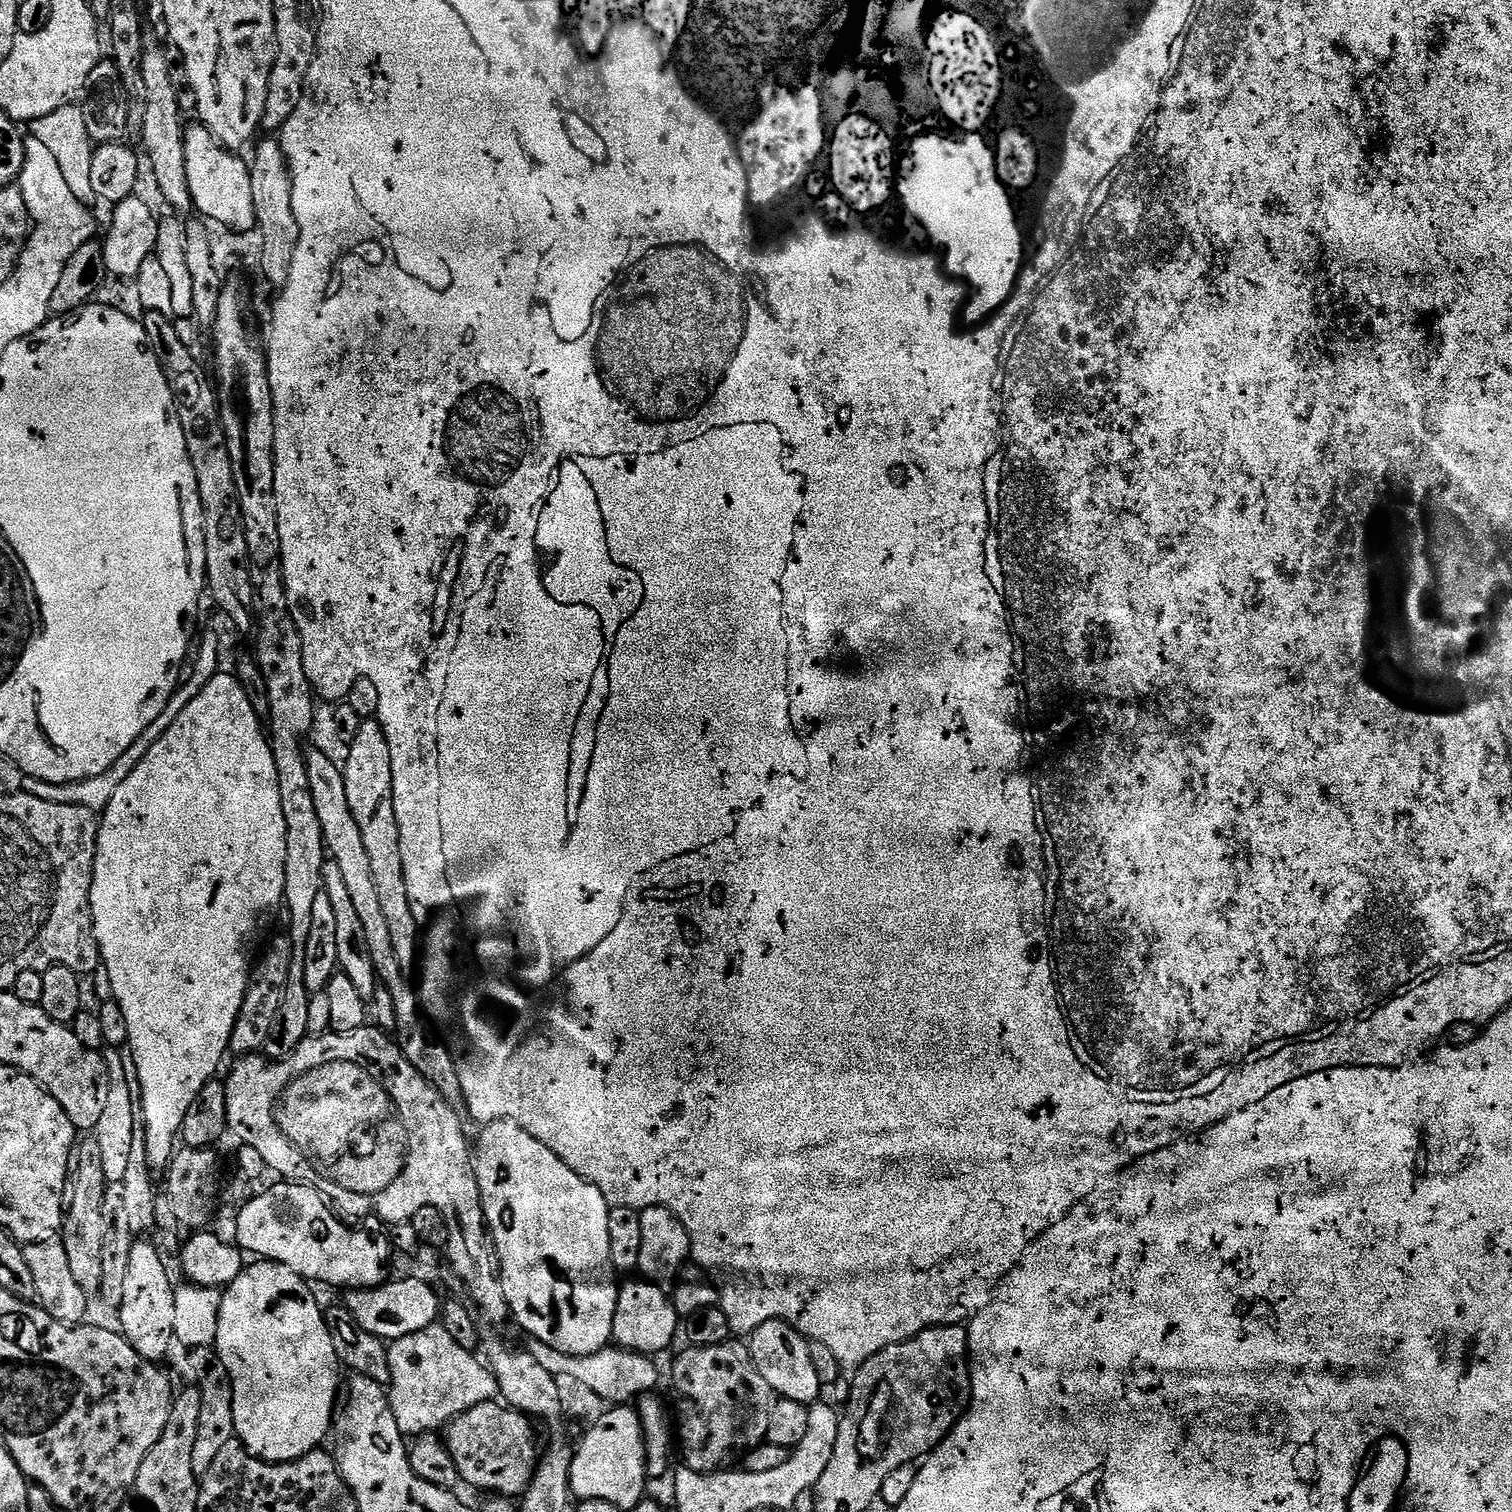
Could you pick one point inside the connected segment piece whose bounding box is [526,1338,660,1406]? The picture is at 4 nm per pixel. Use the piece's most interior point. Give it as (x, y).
(615, 1374)

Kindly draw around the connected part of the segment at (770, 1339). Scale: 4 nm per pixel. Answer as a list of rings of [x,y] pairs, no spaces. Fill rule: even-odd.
[[[784,1320],[762,1322],[762,1326],[758,1326],[750,1333],[750,1347],[762,1378],[770,1382],[777,1397],[809,1406],[821,1399],[822,1385],[818,1378],[818,1370],[814,1366],[812,1344],[794,1324],[788,1324]]]

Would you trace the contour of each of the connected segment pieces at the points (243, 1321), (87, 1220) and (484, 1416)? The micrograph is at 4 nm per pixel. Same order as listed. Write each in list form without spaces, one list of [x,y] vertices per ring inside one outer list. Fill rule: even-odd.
[[[261,1259],[259,1262],[252,1263],[249,1263],[247,1267],[245,1267],[244,1271],[241,1272],[238,1278],[234,1278],[234,1282],[232,1284],[223,1289],[223,1296],[221,1298],[221,1312],[218,1314],[218,1332],[216,1341],[214,1343],[214,1348],[215,1350],[217,1349],[218,1351],[220,1351],[217,1352],[218,1358],[226,1366],[228,1375],[232,1378],[232,1393],[234,1394],[232,1413],[234,1414],[234,1426],[236,1427],[235,1435],[238,1437],[240,1443],[243,1444],[244,1447],[247,1448],[253,1456],[257,1456],[259,1460],[267,1460],[269,1464],[288,1464],[291,1460],[297,1460],[298,1458],[302,1458],[306,1454],[317,1451],[317,1449],[319,1449],[321,1445],[323,1445],[320,1443],[322,1443],[323,1440],[327,1438],[327,1436],[329,1439],[330,1433],[333,1431],[334,1428],[334,1413],[338,1403],[338,1393],[341,1391],[342,1388],[342,1380],[340,1384],[340,1368],[342,1369],[342,1361],[340,1359],[340,1355],[336,1352],[336,1347],[334,1346],[334,1338],[332,1337],[332,1335],[330,1334],[330,1330],[328,1329],[328,1321],[326,1319],[325,1309],[323,1307],[320,1309],[320,1304],[318,1301],[316,1301],[315,1294],[312,1293],[313,1285],[309,1283],[309,1281],[305,1280],[303,1276],[298,1275],[298,1273],[296,1273],[294,1270],[290,1270],[290,1266],[286,1266],[285,1264],[277,1264],[275,1260]]]
[[[85,1135],[73,1147],[68,1159],[68,1187],[62,1239],[74,1279],[78,1286],[82,1286],[82,1290],[89,1294],[99,1293],[102,1286],[102,1242],[106,1242],[108,1233],[108,1220],[102,1218],[102,1206],[109,1186],[106,1174],[102,1174],[102,1153],[95,1135]]]
[[[487,1400],[447,1425],[446,1445],[455,1455],[463,1483],[472,1488],[493,1488],[493,1493],[504,1498],[519,1497],[532,1482],[538,1467],[536,1432],[523,1411]]]

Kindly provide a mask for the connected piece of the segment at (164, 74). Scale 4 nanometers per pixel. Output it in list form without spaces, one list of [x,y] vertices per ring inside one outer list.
[[[152,38],[145,39],[144,53],[142,54],[143,81],[147,87],[146,120],[142,127],[142,145],[148,151],[146,164],[152,167],[152,176],[164,195],[164,200],[169,204],[169,209],[184,214],[187,208],[193,207],[190,186],[186,178],[186,150],[184,149],[185,121],[180,121],[180,92],[172,83],[173,63],[168,62],[168,56],[158,41]]]

